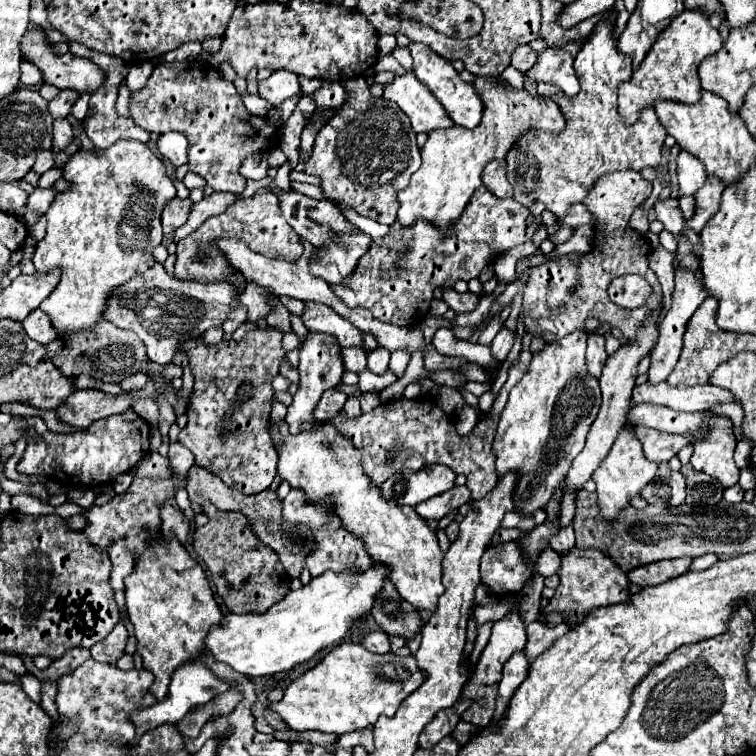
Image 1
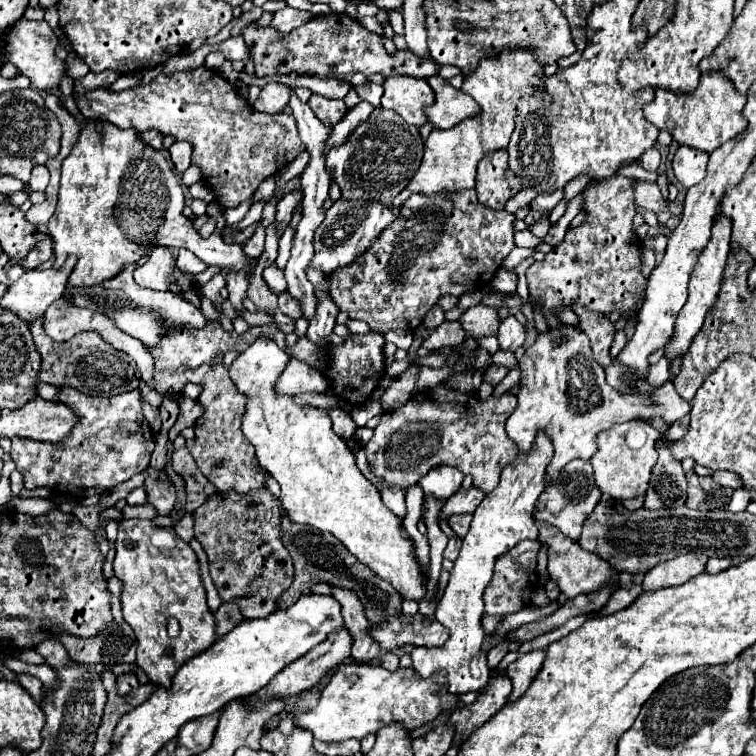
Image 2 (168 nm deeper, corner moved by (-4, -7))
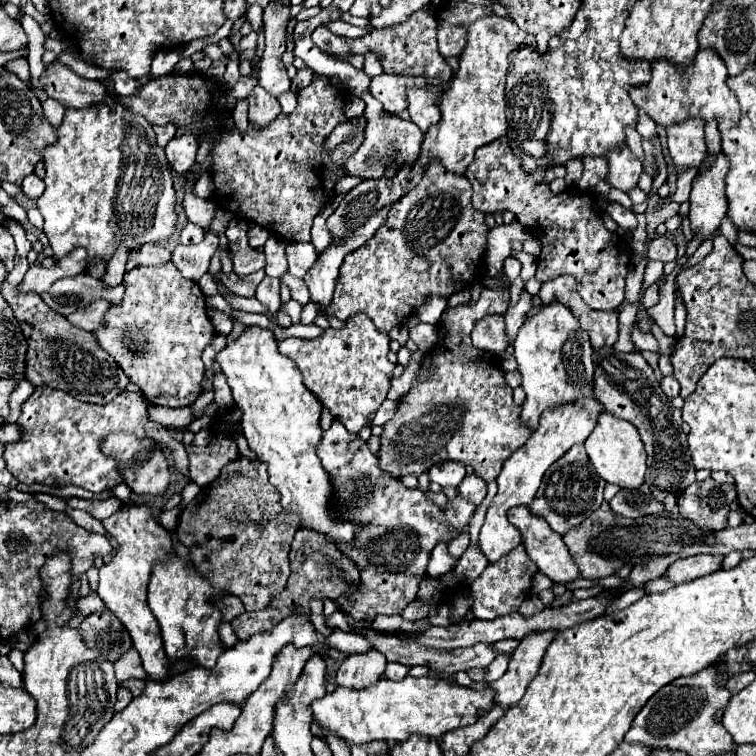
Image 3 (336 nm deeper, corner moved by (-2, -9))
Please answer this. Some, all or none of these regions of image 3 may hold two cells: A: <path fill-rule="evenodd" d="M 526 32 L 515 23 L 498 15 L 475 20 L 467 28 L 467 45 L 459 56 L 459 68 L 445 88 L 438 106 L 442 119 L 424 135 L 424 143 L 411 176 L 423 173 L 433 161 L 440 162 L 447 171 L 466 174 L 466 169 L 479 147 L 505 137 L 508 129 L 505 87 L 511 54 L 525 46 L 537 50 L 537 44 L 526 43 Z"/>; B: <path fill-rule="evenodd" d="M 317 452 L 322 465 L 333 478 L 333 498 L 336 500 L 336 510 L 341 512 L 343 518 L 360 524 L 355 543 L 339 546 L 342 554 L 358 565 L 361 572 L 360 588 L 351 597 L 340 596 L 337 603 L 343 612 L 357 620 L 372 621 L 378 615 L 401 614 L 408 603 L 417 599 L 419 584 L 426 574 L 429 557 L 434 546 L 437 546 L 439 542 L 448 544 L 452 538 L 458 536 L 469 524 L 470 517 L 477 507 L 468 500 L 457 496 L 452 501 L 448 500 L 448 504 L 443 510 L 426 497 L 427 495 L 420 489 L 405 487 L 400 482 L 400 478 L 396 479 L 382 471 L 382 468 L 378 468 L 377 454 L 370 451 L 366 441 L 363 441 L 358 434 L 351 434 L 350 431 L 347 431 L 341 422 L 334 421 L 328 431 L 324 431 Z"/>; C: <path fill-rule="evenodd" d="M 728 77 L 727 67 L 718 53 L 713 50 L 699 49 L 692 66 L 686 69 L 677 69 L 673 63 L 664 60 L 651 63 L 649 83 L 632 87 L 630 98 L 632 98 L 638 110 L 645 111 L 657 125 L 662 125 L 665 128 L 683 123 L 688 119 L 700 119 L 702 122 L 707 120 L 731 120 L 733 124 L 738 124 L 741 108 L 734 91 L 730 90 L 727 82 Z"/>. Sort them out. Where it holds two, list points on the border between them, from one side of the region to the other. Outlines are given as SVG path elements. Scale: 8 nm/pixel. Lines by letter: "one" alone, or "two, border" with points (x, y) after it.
A: one
B: one
C: one

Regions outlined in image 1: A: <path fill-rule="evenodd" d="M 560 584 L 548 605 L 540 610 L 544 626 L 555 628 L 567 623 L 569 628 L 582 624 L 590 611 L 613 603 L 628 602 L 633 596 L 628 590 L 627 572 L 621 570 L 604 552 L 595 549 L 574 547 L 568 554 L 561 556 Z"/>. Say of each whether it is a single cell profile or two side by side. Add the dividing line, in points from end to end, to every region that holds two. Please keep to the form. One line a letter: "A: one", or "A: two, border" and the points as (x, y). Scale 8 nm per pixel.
A: one

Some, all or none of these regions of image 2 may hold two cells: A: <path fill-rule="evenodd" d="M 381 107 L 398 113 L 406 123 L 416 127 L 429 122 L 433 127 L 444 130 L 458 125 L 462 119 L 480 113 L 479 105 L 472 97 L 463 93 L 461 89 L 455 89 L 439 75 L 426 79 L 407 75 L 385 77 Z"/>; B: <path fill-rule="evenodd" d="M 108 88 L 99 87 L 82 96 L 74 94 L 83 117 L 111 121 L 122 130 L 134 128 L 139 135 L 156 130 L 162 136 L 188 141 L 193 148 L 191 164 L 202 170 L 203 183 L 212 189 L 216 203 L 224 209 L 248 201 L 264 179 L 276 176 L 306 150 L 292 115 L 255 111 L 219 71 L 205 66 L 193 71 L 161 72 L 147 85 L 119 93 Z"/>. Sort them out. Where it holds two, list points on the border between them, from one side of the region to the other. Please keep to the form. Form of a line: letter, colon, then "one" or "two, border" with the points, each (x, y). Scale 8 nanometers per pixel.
A: two, border (426, 79), (433, 94), (432, 101), (423, 109), (423, 115), (429, 121)
B: one

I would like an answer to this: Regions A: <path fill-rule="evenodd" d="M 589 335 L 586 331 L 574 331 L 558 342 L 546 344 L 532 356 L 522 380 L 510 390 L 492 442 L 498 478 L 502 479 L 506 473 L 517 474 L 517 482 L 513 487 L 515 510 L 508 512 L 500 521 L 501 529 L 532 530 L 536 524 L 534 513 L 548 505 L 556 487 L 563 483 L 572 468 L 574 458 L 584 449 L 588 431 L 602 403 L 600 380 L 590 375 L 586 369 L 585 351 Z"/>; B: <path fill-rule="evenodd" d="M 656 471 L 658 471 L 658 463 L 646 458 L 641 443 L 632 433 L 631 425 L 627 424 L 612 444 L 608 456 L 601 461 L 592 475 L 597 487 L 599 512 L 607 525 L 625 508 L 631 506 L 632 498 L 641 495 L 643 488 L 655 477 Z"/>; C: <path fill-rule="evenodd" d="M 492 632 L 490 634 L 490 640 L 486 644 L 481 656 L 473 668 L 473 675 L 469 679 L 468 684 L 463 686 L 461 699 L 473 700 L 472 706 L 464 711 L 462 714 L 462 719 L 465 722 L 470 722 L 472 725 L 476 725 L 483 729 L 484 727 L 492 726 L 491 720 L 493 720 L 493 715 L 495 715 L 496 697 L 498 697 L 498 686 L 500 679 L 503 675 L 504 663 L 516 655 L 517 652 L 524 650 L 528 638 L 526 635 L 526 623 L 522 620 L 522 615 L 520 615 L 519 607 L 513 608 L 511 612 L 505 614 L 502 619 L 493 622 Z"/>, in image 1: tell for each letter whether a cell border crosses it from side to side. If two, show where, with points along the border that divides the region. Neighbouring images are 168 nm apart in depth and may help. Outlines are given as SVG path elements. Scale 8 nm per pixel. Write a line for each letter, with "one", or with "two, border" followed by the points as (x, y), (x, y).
A: one
B: one
C: one

